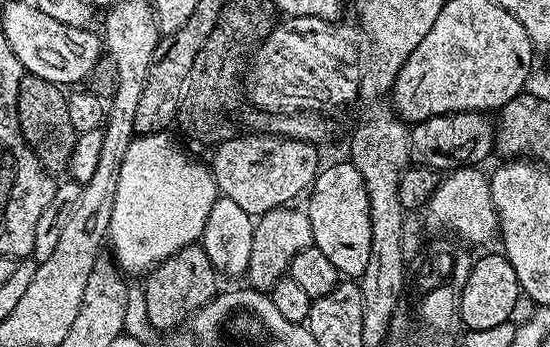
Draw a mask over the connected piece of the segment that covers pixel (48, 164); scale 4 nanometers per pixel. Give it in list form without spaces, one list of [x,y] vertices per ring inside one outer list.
[[[24,75],[18,86],[18,122],[24,140],[32,147],[43,168],[53,174],[63,173],[70,162],[70,154],[74,154],[78,135],[70,122],[65,89],[54,82],[46,82],[46,78]]]

